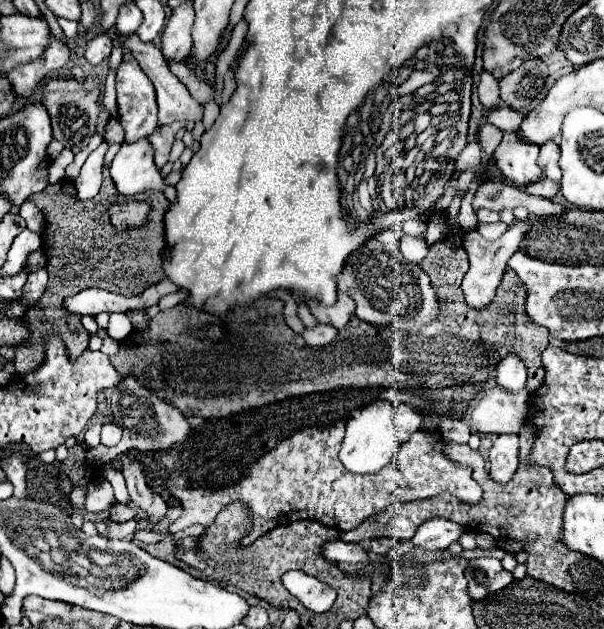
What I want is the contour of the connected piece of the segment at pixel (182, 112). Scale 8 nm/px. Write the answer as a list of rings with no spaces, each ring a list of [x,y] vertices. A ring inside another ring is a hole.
[[[132,34],[132,36],[126,36],[124,38],[124,46],[134,56],[138,56],[138,62],[141,68],[148,78],[152,80],[152,84],[156,88],[156,96],[158,96],[158,126],[170,124],[170,122],[176,122],[176,120],[180,120],[180,122],[200,122],[202,120],[202,116],[204,116],[204,104],[196,102],[190,96],[188,88],[170,72],[168,62],[164,60],[162,52],[152,42],[142,42],[137,34]]]

